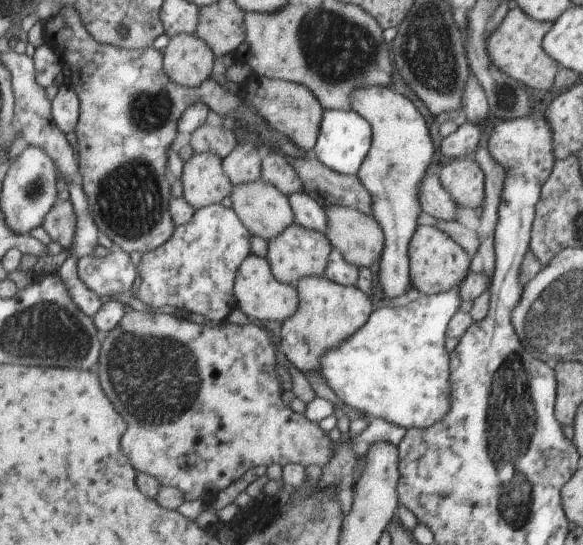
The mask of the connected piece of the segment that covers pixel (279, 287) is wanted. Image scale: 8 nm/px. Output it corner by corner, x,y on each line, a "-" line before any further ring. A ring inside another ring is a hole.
251,254
240,265
236,277
235,295
238,308
248,318
257,318
261,321
273,320
283,323
298,309
299,293
296,291
295,285
278,280
273,273
270,261
257,254

